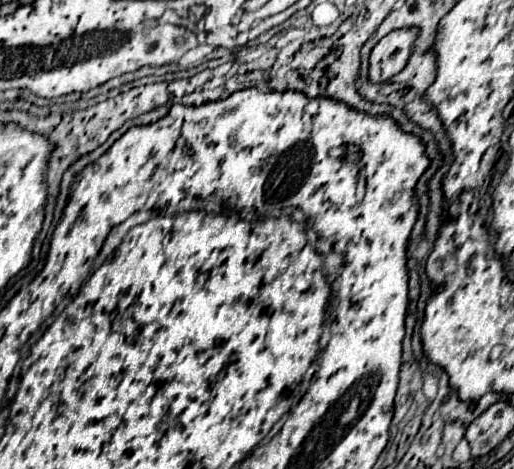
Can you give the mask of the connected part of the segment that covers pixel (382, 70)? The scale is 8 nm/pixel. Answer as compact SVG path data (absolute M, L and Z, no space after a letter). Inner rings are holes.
M399 28L381 38L369 58L371 82L385 82L407 66L417 36L417 28Z

